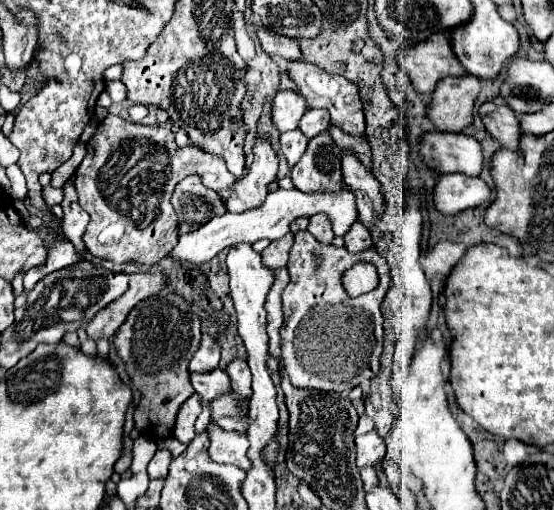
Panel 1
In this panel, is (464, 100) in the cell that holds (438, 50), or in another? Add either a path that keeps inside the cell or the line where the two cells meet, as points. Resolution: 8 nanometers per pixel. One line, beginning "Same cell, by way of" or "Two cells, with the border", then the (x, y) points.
Two cells, with the border (429, 98), (436, 90), (436, 85), (440, 79), (451, 76), (461, 77), (467, 74)

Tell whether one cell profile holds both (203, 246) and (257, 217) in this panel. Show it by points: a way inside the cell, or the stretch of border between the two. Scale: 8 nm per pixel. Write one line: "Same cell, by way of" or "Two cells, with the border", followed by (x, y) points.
Same cell, by way of (230, 229)

